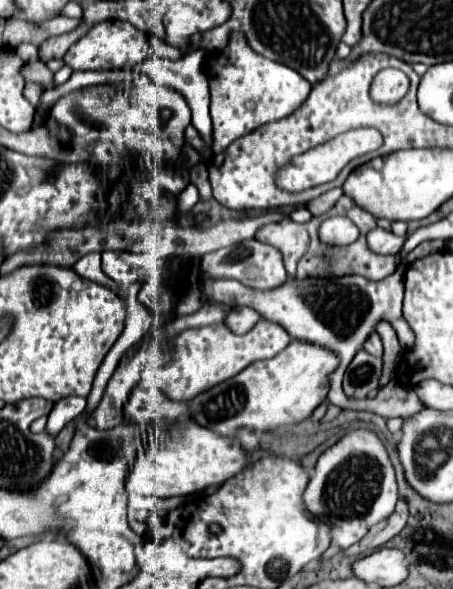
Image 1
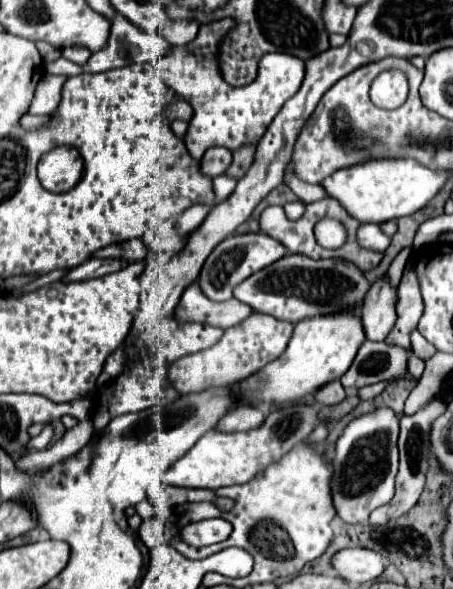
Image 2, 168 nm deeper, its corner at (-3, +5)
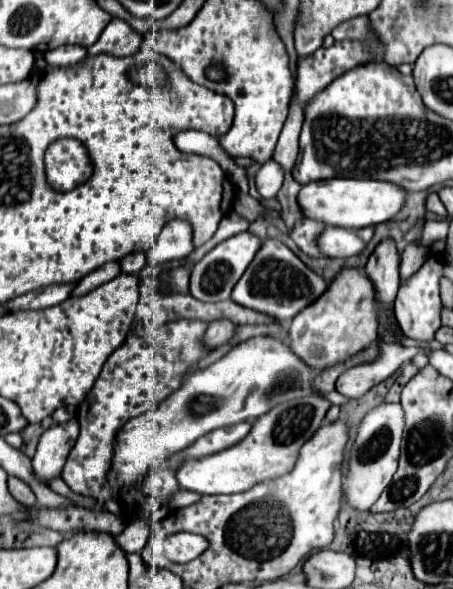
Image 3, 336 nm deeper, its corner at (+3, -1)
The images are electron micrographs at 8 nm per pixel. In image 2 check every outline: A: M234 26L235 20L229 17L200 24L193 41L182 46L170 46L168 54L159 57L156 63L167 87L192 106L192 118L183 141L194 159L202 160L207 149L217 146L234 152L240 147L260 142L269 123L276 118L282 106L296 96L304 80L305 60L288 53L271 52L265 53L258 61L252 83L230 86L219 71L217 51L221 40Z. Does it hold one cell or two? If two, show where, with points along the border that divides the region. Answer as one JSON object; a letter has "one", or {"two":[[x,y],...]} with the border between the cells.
{"A":"one"}

